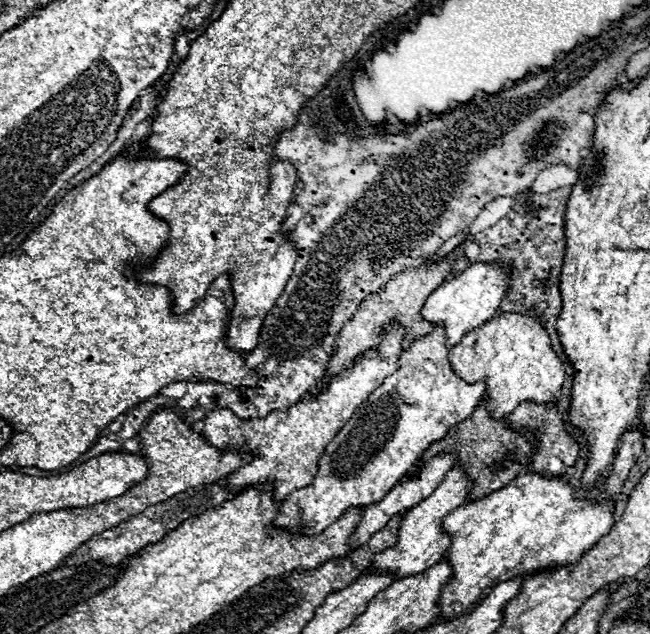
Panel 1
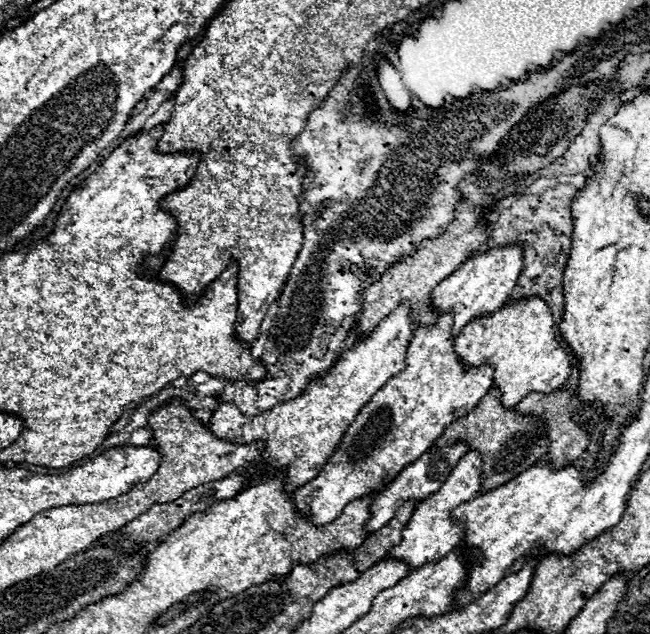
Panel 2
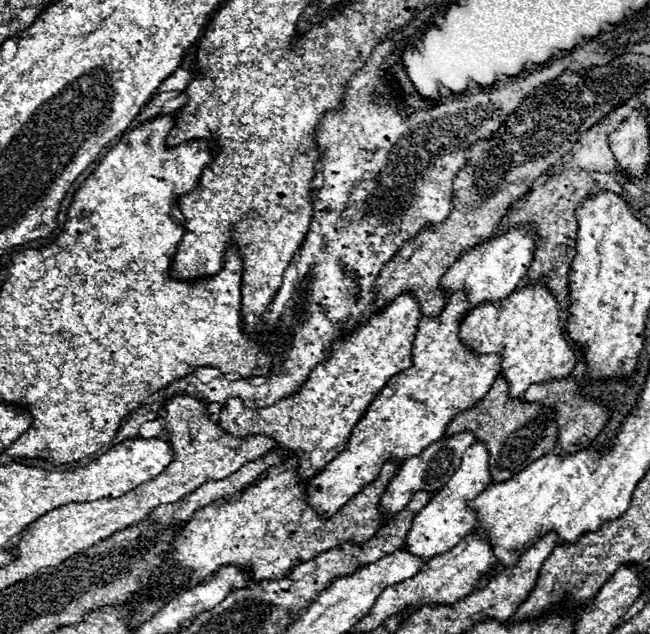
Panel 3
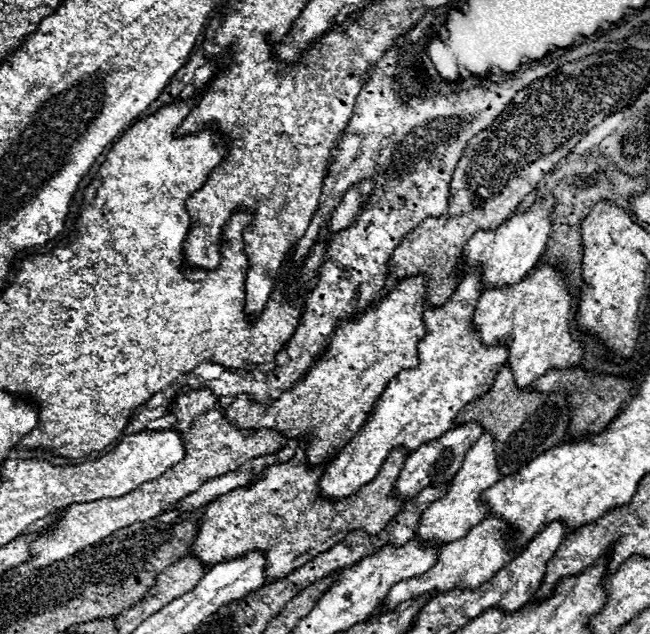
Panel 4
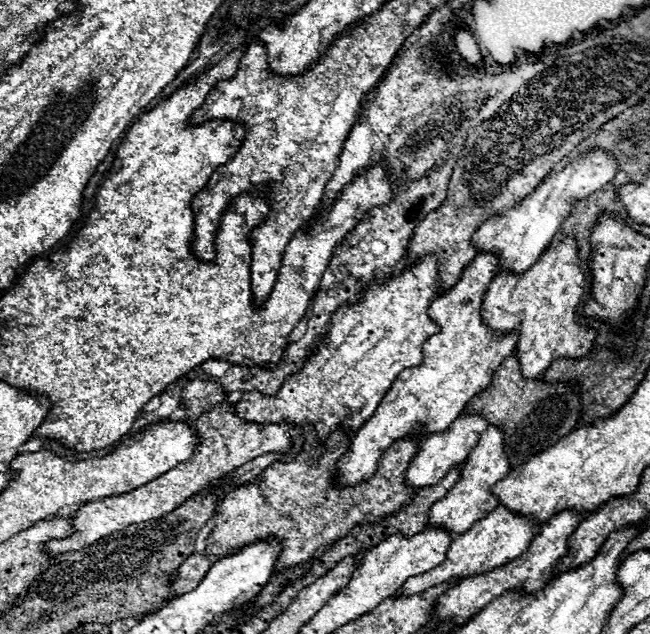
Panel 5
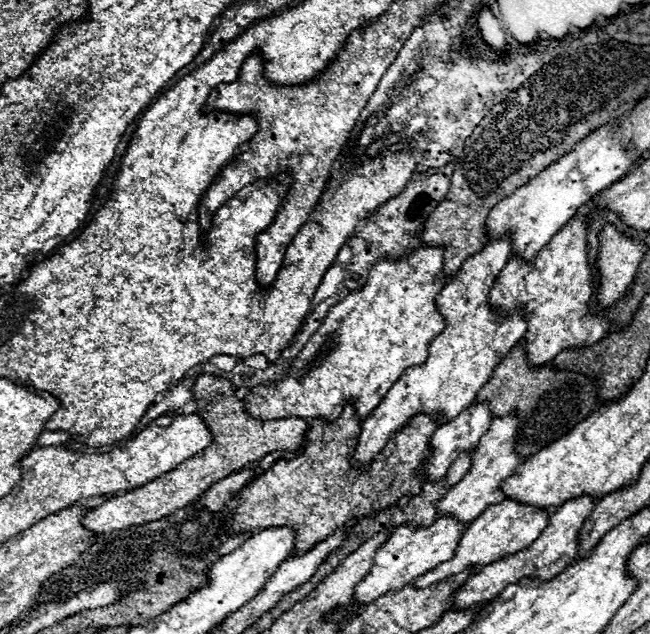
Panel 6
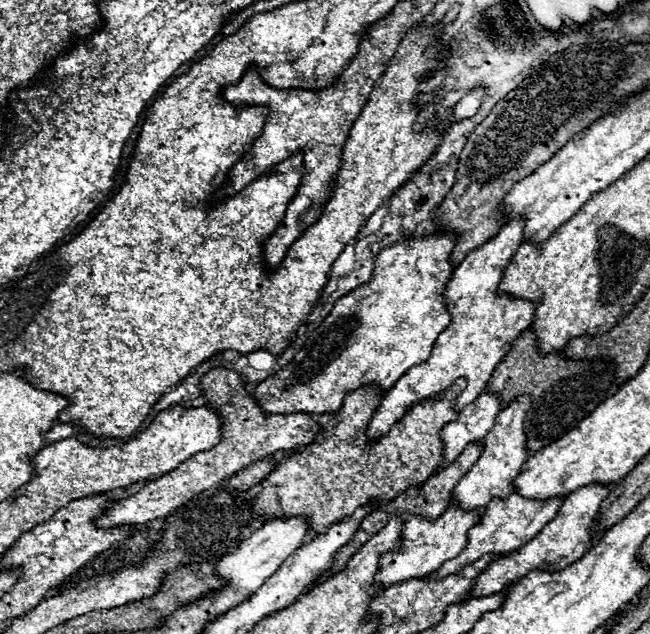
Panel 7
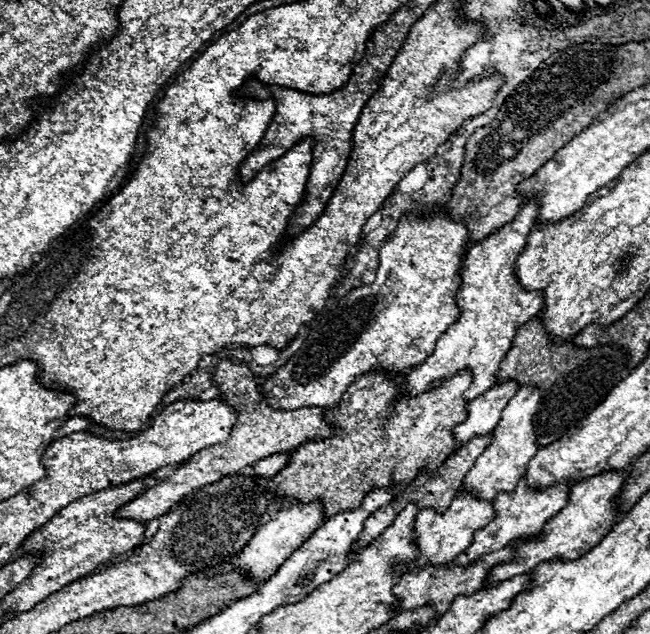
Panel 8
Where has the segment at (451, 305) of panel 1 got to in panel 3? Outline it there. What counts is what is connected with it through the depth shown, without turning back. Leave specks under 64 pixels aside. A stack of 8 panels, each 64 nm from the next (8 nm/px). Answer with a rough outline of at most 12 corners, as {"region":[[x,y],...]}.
{"region":[[510,230],[466,252],[440,280],[468,310],[516,290],[534,234]]}

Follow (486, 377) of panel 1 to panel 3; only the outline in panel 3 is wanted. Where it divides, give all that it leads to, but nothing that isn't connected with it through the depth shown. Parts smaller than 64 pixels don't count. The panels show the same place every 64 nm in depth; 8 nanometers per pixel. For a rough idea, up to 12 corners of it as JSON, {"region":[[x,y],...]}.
{"region":[[544,284],[474,308],[460,342],[498,354],[512,400],[578,362]]}

